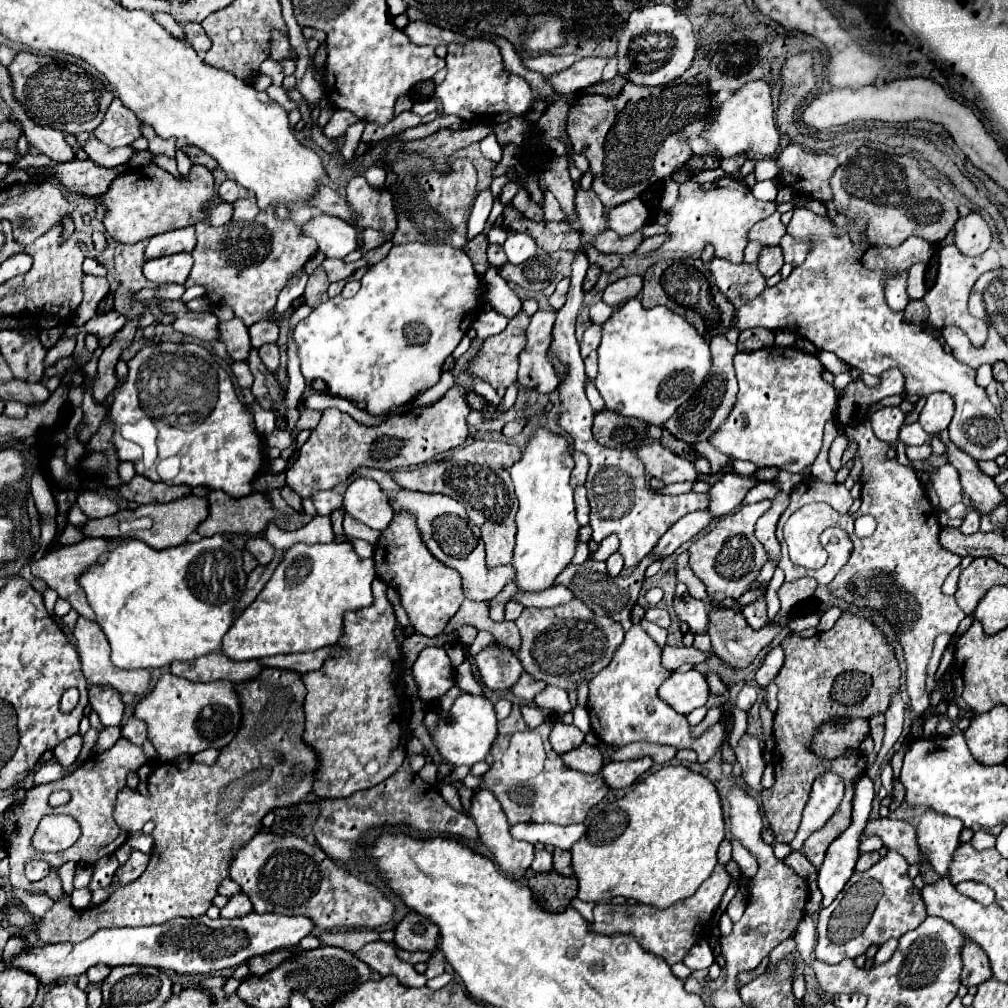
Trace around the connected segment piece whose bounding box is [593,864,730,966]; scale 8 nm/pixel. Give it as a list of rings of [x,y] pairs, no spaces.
[[[716,864],[710,878],[704,880],[700,884],[700,888],[690,898],[676,902],[674,906],[668,906],[664,910],[654,908],[654,906],[646,906],[646,904],[634,904],[634,906],[628,906],[628,904],[620,904],[620,906],[596,904],[593,909],[594,930],[600,932],[600,934],[606,934],[606,936],[632,934],[644,950],[648,950],[654,956],[664,958],[672,966],[676,962],[682,962],[682,958],[692,948],[692,944],[696,944],[708,932],[712,912],[720,904],[728,884],[730,884],[728,872],[724,870],[722,864]]]

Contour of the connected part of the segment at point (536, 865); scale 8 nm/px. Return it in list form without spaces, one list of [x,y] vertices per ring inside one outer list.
[[[536,850],[534,862],[530,866],[534,872],[548,872],[552,870],[552,854],[548,850]]]

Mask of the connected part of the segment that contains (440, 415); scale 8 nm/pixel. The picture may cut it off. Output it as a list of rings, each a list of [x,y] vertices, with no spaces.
[[[452,386],[436,404],[424,408],[418,406],[406,414],[386,418],[378,426],[364,426],[352,420],[352,416],[336,408],[328,408],[310,438],[302,444],[298,460],[286,470],[286,484],[302,498],[312,498],[318,490],[330,490],[344,482],[354,474],[352,470],[358,468],[394,472],[432,460],[436,454],[458,448],[466,440],[468,412],[470,406],[466,404],[464,386]]]

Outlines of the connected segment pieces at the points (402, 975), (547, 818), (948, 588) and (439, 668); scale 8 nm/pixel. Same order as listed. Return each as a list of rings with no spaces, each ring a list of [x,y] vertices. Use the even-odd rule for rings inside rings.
[[[378,940],[378,942],[366,944],[360,952],[356,952],[356,956],[362,962],[366,962],[372,970],[376,970],[380,976],[388,976],[388,974],[398,976],[398,980],[404,986],[420,988],[420,986],[426,984],[426,976],[418,974],[412,964],[402,962],[396,956],[396,948],[392,944],[388,944],[388,942],[380,942]]]
[[[512,706],[510,716],[498,722],[498,738],[496,738],[496,744],[492,746],[494,764],[484,774],[482,788],[486,788],[486,790],[496,794],[496,798],[500,800],[502,810],[504,810],[504,814],[506,814],[510,824],[516,824],[516,822],[538,822],[538,824],[552,822],[552,824],[564,826],[564,824],[584,822],[588,810],[592,806],[596,806],[608,794],[608,790],[610,790],[604,784],[604,778],[600,774],[584,774],[584,772],[572,770],[572,768],[568,768],[560,760],[560,756],[552,750],[552,746],[548,742],[548,734],[550,734],[550,728],[552,728],[550,722],[544,722],[544,724],[540,724],[536,728],[540,732],[540,736],[544,740],[544,748],[546,748],[546,762],[544,762],[542,772],[538,776],[530,778],[530,780],[508,778],[508,774],[504,774],[504,770],[502,770],[502,756],[506,752],[506,740],[510,740],[512,734],[522,730],[522,728],[528,728],[528,726],[524,724],[518,706]]]
[[[960,565],[956,567],[954,570],[952,570],[952,572],[950,572],[950,574],[946,578],[942,586],[942,591],[944,594],[949,596],[955,594],[955,592],[957,591],[957,582],[958,582],[960,573],[961,573]]]
[[[426,646],[414,662],[414,678],[420,686],[418,692],[422,700],[442,698],[444,692],[454,686],[454,666],[444,648]]]

